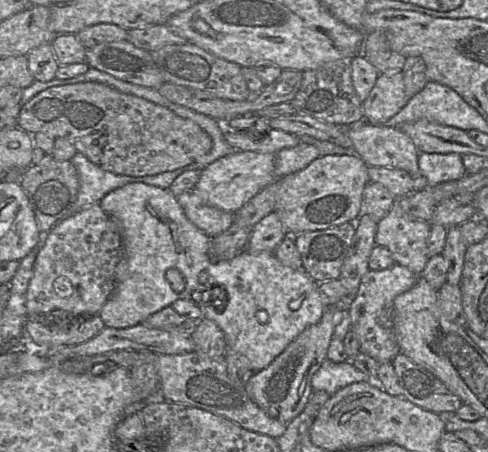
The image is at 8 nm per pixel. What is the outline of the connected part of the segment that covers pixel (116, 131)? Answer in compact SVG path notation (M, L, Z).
M98 82L51 87L40 92L20 108L18 127L32 137L43 133L54 139L64 138L103 170L133 177L176 170L198 160L212 147L211 137L194 121Z

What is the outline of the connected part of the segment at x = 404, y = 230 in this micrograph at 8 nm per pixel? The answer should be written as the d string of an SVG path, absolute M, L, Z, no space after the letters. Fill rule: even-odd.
M395 197L391 209L378 221L375 244L386 247L396 264L421 275L427 260L428 221L410 217L400 206L402 197Z

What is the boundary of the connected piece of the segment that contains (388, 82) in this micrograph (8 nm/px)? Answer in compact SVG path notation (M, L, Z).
M402 71L381 73L368 97L363 101L363 119L373 125L383 125L409 101Z

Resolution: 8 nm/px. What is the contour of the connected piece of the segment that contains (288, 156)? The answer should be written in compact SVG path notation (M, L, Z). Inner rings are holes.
M303 141L295 147L284 148L275 153L275 176L280 178L302 170L319 157L319 150Z

